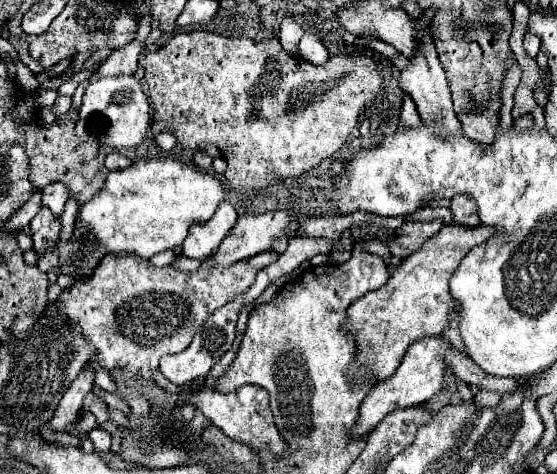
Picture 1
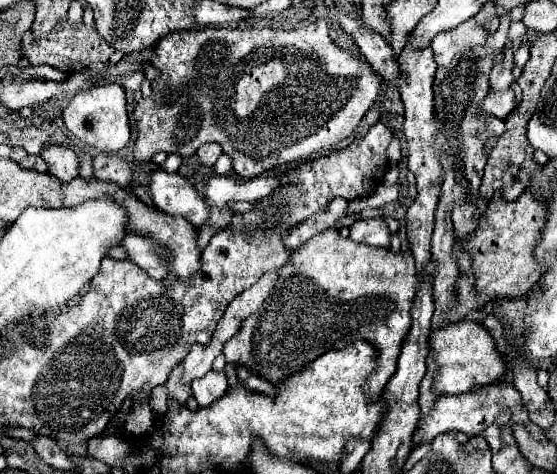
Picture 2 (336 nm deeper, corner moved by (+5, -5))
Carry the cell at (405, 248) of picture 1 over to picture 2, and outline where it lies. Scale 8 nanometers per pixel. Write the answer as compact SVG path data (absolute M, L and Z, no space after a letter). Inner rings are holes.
M383 217L355 221L351 227L351 239L355 243L365 243L371 247L389 247L391 245L391 231Z

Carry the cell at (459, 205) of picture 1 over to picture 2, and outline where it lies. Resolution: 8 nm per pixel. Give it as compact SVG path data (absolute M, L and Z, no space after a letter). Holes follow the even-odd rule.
M489 89L487 97L481 103L481 113L497 119L505 119L513 109L515 109L515 95L511 89L505 89L505 91Z

